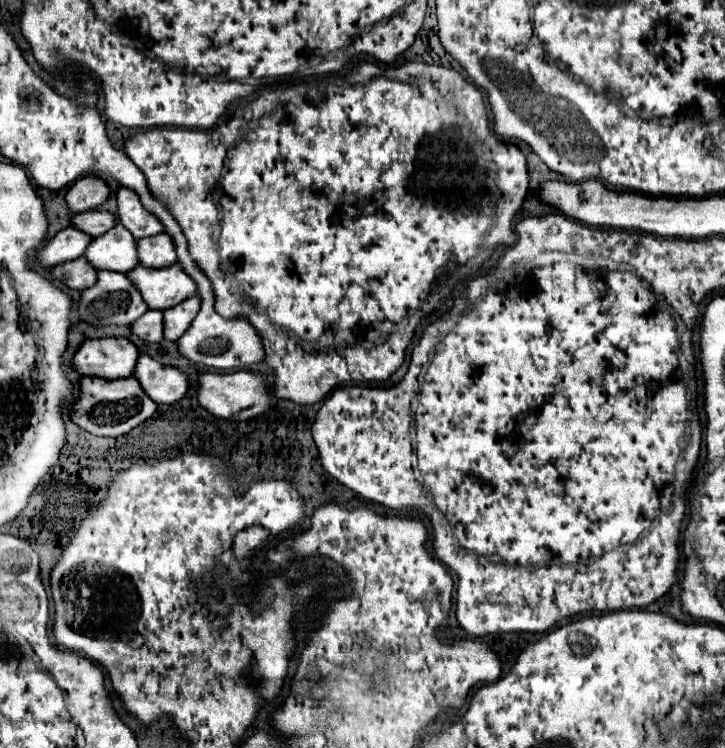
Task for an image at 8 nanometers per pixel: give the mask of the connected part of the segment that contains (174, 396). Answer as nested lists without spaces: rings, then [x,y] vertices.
[[[146,354],[138,358],[134,376],[140,380],[144,392],[158,404],[174,404],[190,390],[190,376],[186,372],[164,366]]]

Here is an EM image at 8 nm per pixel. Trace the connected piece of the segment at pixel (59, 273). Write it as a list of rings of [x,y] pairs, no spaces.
[[[84,256],[52,268],[54,278],[64,282],[68,288],[74,288],[74,290],[86,290],[86,288],[94,286],[96,272],[98,270],[92,270],[92,266],[88,266],[88,262],[84,262]]]

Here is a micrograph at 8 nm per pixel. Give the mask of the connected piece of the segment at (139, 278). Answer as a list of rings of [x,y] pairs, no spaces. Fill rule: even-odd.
[[[178,264],[160,270],[136,266],[132,272],[128,272],[128,278],[138,286],[148,308],[152,310],[166,310],[168,306],[176,306],[184,298],[196,294],[196,282],[192,282],[192,278],[188,278]]]

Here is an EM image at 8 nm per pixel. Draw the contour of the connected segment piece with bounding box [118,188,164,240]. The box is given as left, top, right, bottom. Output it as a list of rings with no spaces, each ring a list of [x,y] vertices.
[[[128,188],[118,190],[118,218],[136,240],[164,232],[164,224],[158,218],[152,218],[140,204],[138,194]]]

